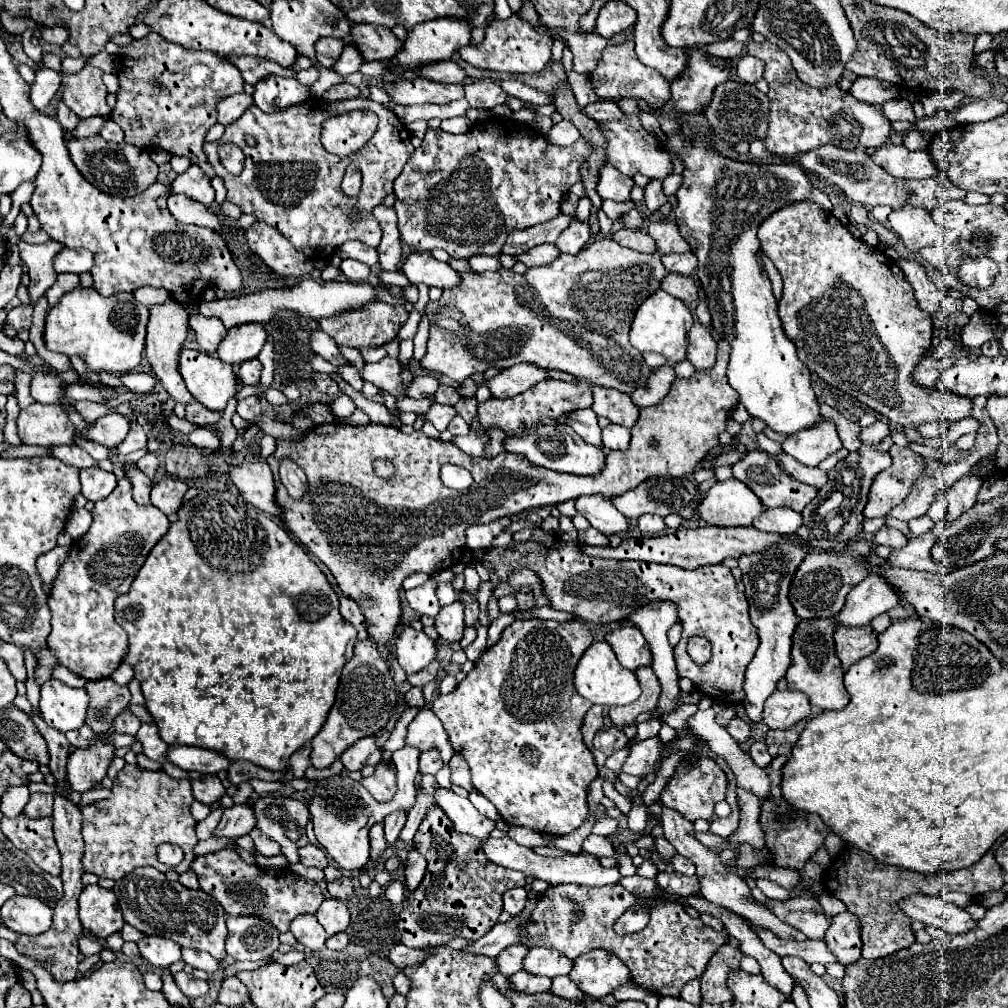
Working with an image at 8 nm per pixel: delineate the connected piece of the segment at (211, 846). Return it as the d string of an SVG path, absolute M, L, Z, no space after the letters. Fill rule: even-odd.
M212 835L210 839L206 841L200 841L194 849L196 855L208 855L208 853L214 853L214 851L220 851L220 849L236 849L236 843L228 843L228 839L216 839L216 835Z

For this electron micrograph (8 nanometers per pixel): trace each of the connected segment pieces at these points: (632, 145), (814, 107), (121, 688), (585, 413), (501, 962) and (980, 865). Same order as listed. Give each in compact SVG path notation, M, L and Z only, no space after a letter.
M626 115L626 119L622 121L608 121L608 123L600 123L602 133L608 139L608 161L624 175L634 177L636 173L642 173L650 179L664 179L668 173L672 173L672 159L670 153L666 151L666 147L652 137L640 123L638 117L634 115Z
M750 41L746 45L746 51L748 55L760 57L766 63L764 79L770 85L768 97L772 101L768 133L764 139L764 145L768 147L768 151L780 157L794 157L796 153L810 151L824 143L832 143L844 149L860 149L860 147L878 149L880 145L886 143L892 127L886 115L882 113L880 105L868 105L868 103L856 101L850 93L838 91L836 85L816 89L816 87L804 85L796 77L788 79L788 69L792 69L792 63L788 55L774 43Z
M110 677L100 681L88 681L86 691L90 695L86 723L92 727L94 733L104 733L112 729L114 717L124 707L128 707L132 697L128 685L118 685Z
M578 409L578 411L570 413L568 417L560 417L558 423L568 423L582 439L604 449L602 433L600 433L600 427L598 427L598 421L596 421L596 413L592 409Z
M510 945L496 957L496 967L504 977L510 977L522 969L522 959L526 953L528 953L528 947L524 945Z
M848 847L842 855L830 861L832 865L824 871L822 883L824 887L846 903L848 911L854 913L862 923L862 957L864 959L880 959L892 955L900 949L908 949L914 943L914 933L910 929L910 919L900 913L896 903L910 893L924 895L942 895L946 891L960 891L968 895L982 895L986 891L1000 891L1002 867L994 859L994 849L990 849L978 863L972 867L964 867L960 871L940 871L932 875L908 871L894 865L884 865L876 857L860 851L858 847Z

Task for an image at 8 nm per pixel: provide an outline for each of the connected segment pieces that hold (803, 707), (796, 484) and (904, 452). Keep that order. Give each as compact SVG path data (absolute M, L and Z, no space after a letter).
M774 691L766 699L762 715L770 729L790 729L810 715L810 701L800 691Z
M758 449L744 453L744 457L738 463L732 465L732 473L734 473L736 479L746 483L754 491L754 495L764 503L764 507L790 507L794 511L802 511L814 499L814 495L818 491L810 485L804 485L804 483L788 477L780 469L778 461L772 455L768 455L764 451L758 451Z
M890 447L892 465L876 475L874 485L870 487L868 503L864 507L864 517L886 517L886 513L896 507L902 499L908 497L912 483L924 473L924 459L906 449L906 447Z

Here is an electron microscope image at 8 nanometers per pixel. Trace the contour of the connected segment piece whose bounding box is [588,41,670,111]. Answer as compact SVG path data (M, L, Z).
M632 41L614 45L614 47L606 47L602 51L602 59L598 61L598 67L588 75L588 79L590 79L592 89L598 95L598 99L606 99L606 101L636 99L636 101L644 101L646 107L652 111L654 107L662 107L670 99L670 83L666 79L662 79L650 67L642 65L640 59L636 59Z

